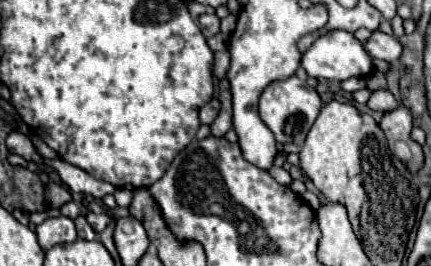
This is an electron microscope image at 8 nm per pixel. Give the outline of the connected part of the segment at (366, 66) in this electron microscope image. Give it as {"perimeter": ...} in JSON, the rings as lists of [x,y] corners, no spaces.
{"perimeter":[[[333,30],[333,32],[327,32],[325,36],[317,38],[311,44],[311,48],[303,54],[301,66],[313,78],[339,80],[339,82],[343,82],[347,78],[353,78],[353,76],[365,78],[365,76],[369,76],[375,70],[373,58],[367,54],[367,50],[363,48],[363,44],[351,32],[345,32],[345,30]]]}

